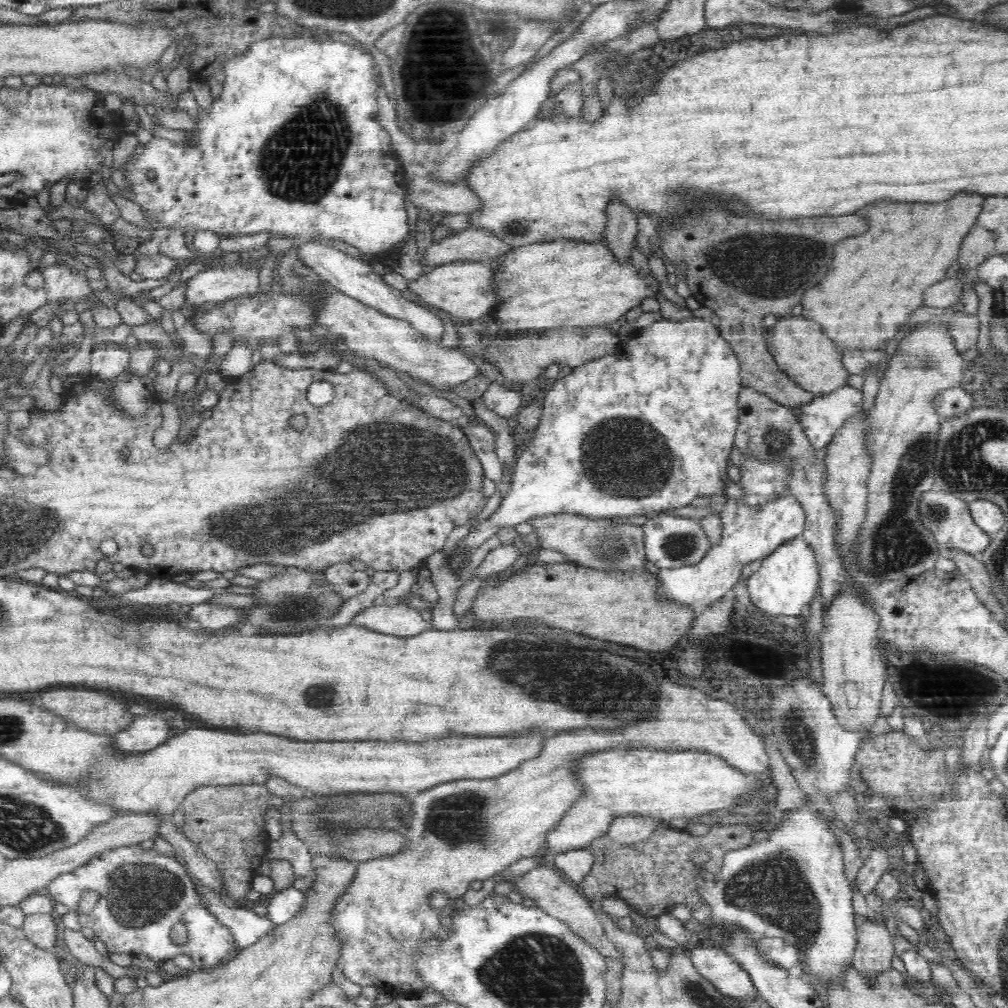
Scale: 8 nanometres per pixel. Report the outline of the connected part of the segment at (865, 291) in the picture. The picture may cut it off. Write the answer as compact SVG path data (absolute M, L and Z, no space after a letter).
M956 196L946 204L870 204L860 208L854 214L862 217L868 232L835 244L826 276L802 297L804 318L820 322L824 334L842 351L886 349L891 339L899 338L900 326L907 322L910 314L924 305L924 290L940 282L946 270L956 262L962 240L981 214L984 199L982 196Z

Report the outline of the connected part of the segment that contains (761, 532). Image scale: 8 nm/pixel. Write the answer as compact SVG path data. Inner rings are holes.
M794 495L766 501L757 509L742 501L727 500L719 513L722 520L721 539L711 547L706 556L695 565L672 569L658 569L660 596L678 603L692 605L694 602L710 605L722 599L728 590L738 582L742 567L753 560L763 559L772 554L784 542L790 542L804 532L804 509Z

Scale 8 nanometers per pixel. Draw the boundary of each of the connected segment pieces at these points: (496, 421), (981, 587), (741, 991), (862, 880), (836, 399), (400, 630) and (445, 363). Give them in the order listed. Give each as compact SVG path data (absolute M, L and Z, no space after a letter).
M480 397L473 401L473 409L477 417L480 418L480 421L484 422L484 425L489 427L496 435L497 444L495 456L500 459L503 466L503 475L499 485L499 494L503 499L510 492L513 469L517 463L516 439L512 435L508 422L505 421L506 419L488 409L488 407L482 403Z
M950 548L947 550L949 558L955 562L956 570L966 576L982 604L990 609L994 617L1003 624L1004 614L992 594L991 580L983 561L978 561L974 558L974 554L966 553L966 551Z
M695 947L690 956L697 971L721 993L740 1001L750 1001L757 990L745 968L721 948Z
M876 847L869 852L855 880L855 886L861 894L866 896L874 891L882 874L889 871L890 864L890 858L884 847Z
M846 385L825 398L814 397L810 404L794 410L797 420L810 441L818 450L826 447L845 421L862 408L862 391Z
M389 602L361 610L350 624L398 637L418 635L432 628L430 622L420 615L419 605L414 607Z
M332 286L326 292L326 298L322 300L322 311L318 312L318 320L322 326L342 337L343 347L349 352L355 352L362 358L374 358L378 362L384 362L390 368L396 368L412 378L420 378L422 382L438 390L450 390L456 384L466 382L481 372L460 350L440 346L437 341L426 340L410 323L367 307L363 302Z

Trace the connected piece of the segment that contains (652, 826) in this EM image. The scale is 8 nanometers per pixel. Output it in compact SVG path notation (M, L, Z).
M622 816L614 819L600 838L608 838L624 846L642 844L652 837L656 828L661 827L660 821L650 816Z

